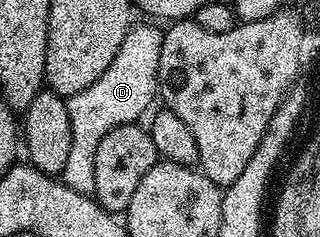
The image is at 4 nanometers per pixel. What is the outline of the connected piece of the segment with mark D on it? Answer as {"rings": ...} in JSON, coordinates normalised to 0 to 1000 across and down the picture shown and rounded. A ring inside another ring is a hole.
{"rings":[[[416,105],[394,169],[381,169],[381,203],[369,203],[369,236],[356,236],[344,287],[331,287],[331,304],[319,304],[294,354],[209,418],[225,582],[206,709],[188,751],[213,789],[284,823],[294,810],[294,641],[319,574],[372,532],[434,519],[438,494],[466,477],[463,443],[475,409],[484,418],[494,397],[509,165],[503,114]]]}

